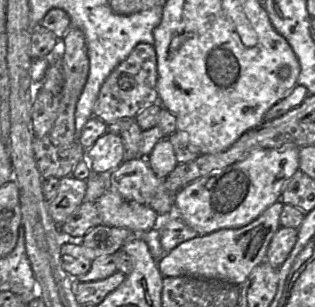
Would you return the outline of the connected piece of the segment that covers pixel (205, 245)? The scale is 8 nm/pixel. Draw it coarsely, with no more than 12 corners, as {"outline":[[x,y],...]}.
{"outline":[[281,200],[244,227],[179,244],[157,260],[163,277],[240,286],[265,261]]}

